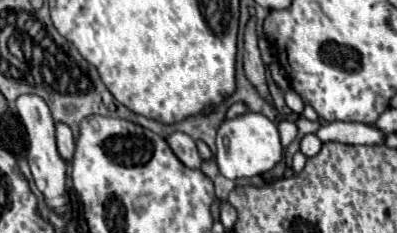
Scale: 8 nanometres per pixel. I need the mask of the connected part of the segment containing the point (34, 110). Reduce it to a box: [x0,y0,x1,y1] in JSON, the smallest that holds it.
[17,95,67,213]

